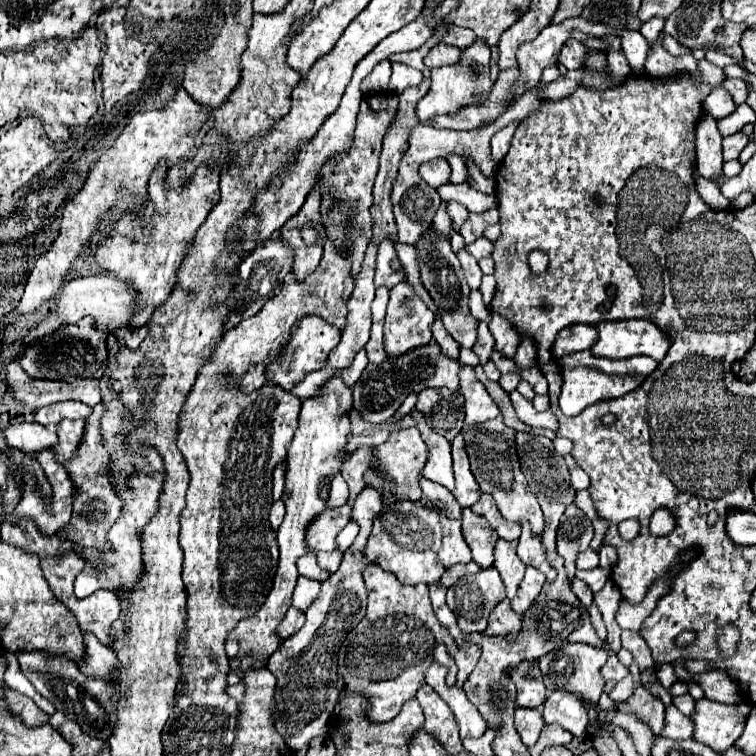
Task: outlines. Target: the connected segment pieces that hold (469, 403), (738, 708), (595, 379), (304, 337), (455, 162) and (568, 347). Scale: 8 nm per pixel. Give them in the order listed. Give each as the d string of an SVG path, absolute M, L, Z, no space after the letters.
M473 366L459 368L459 390L465 396L465 422L467 422L467 426L497 418L501 414L499 406L489 396L485 386L475 378Z
M701 698L697 700L697 710L691 718L695 722L693 738L709 746L711 750L725 752L741 736L751 710L753 704L749 702L727 706L721 702Z
M573 368L573 370L563 370L563 390L559 396L559 406L565 416L577 416L581 414L587 406L599 402L599 400L609 400L609 398L619 398L627 394L629 390L637 388L645 376L607 376L599 370L593 368Z
M305 316L297 322L297 326L293 326L291 332L291 340L285 344L281 356L277 358L277 362L273 362L265 376L277 384L281 384L281 388L285 390L293 390L293 386L297 386L297 382L301 382L301 378L305 378L305 374L313 372L313 370L321 370L325 366L325 360L329 356L329 352L337 346L341 338L341 330L331 326L329 322L325 322L321 316Z
M449 155L446 157L449 166L451 166L451 178L449 182L453 184L459 184L459 182L465 182L469 178L469 172L467 172L467 166L463 162L463 158L460 155Z
M587 324L569 326L557 334L557 340L553 344L553 354L555 354L555 358L561 358L565 354L587 350L591 346L593 338L595 338L593 326L587 326Z

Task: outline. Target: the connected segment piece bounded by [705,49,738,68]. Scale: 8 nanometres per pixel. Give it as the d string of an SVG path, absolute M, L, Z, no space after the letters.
M709 49L706 53L706 59L713 64L723 68L725 66L736 64L737 59L731 58L731 56L725 54L725 52L721 52L721 50L713 50Z

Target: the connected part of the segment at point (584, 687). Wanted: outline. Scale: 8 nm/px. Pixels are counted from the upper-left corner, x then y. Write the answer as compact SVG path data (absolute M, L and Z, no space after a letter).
M567 642L557 650L547 652L541 660L541 672L545 678L545 686L547 690L569 690L569 692L579 692L583 696L585 702L589 704L597 704L601 692L603 692L603 678L599 674L601 666L607 662L609 652L605 648L597 648L591 644L583 644L583 642Z

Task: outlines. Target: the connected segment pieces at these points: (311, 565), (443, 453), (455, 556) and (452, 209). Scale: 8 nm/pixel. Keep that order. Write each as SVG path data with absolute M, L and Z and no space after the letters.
M305 554L305 558L301 558L299 562L299 570L301 570L301 576L305 578L311 578L311 580L319 580L319 582L325 582L331 574L329 570L323 570L319 564L317 564L317 558L315 554Z
M413 410L413 416L417 416L417 428L421 430L421 436L425 438L425 444L431 450L431 458L423 468L423 476L445 486L447 490L455 490L455 478L453 478L453 464L451 464L451 444L445 440L445 436L437 434L417 410Z
M435 510L441 518L441 526L443 526L443 542L445 542L445 548L439 550L439 558L441 562L449 568L453 564L459 564L459 562L471 562L471 550L467 546L467 542L463 540L463 534L461 534L461 520L453 520L453 518L445 518L445 514L441 510Z
M447 202L447 214L449 214L449 218L451 218L451 226L453 226L453 230L459 230L461 226L463 226L463 222L465 222L465 218L467 218L467 210L465 210L465 206L461 206L459 202Z

